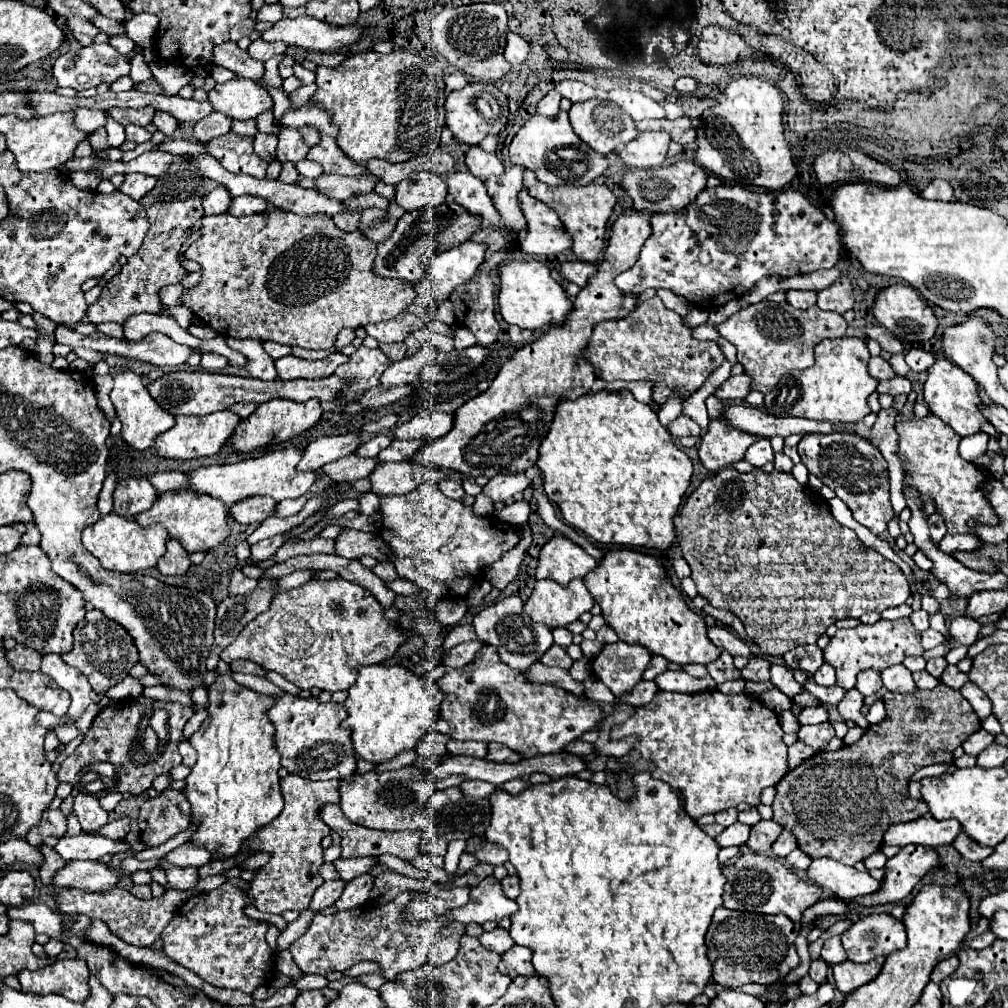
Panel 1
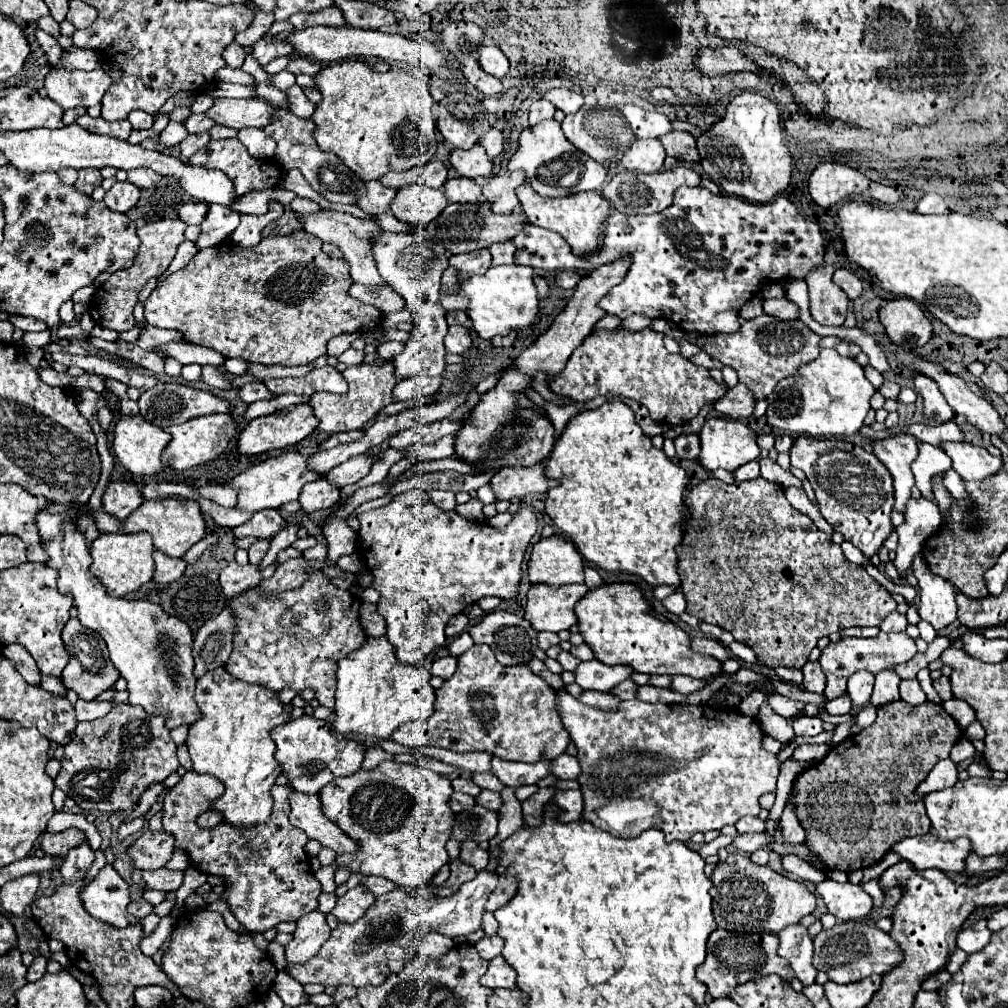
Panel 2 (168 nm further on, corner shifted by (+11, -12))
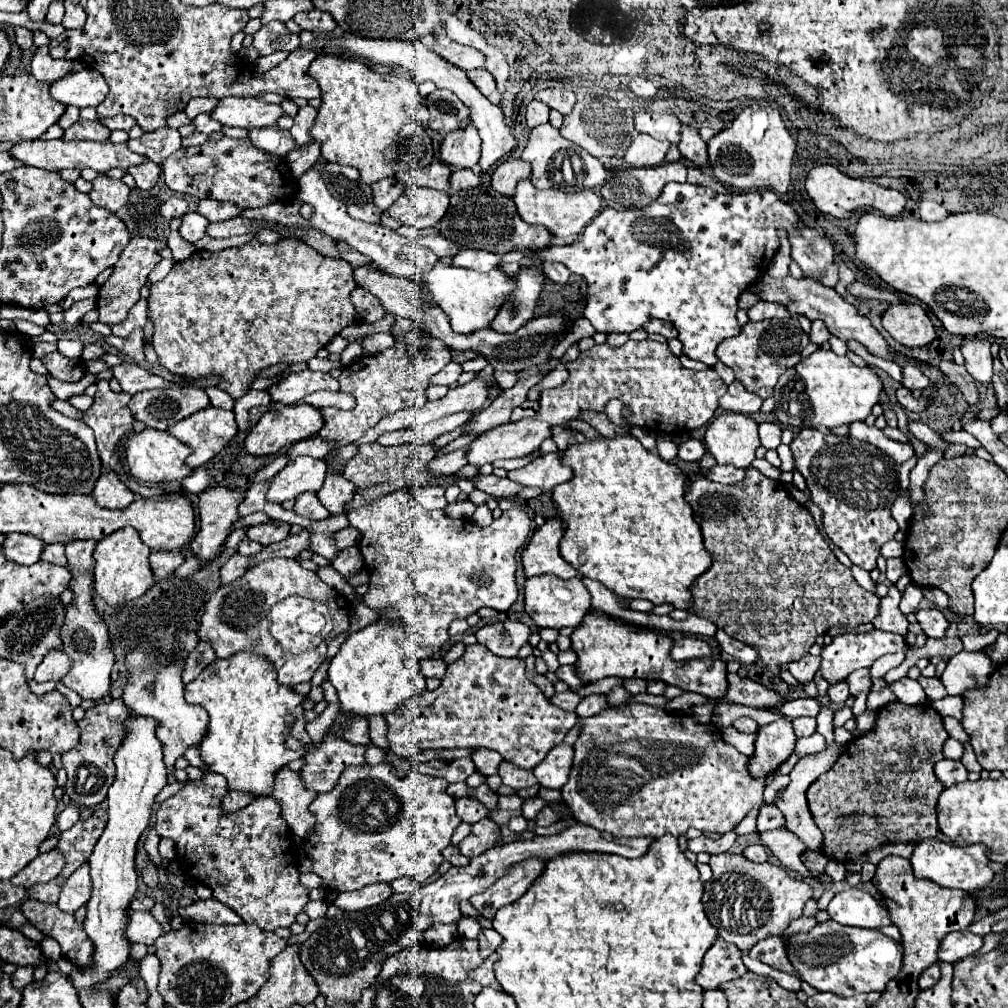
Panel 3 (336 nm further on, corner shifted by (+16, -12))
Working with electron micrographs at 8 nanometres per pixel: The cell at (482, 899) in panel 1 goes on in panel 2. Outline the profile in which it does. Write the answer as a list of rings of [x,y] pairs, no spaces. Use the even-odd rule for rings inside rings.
[[[479,871],[473,881],[463,883],[457,893],[453,893],[451,897],[445,897],[445,899],[413,901],[413,897],[409,897],[401,889],[395,889],[391,893],[385,893],[385,895],[377,897],[377,901],[367,909],[367,913],[359,921],[355,921],[355,923],[339,923],[331,931],[331,937],[315,953],[315,957],[311,957],[307,963],[301,963],[301,965],[289,965],[285,971],[287,971],[287,975],[291,975],[301,985],[321,983],[321,985],[355,985],[355,987],[367,987],[367,985],[371,985],[371,987],[377,987],[389,975],[401,971],[401,965],[407,961],[407,955],[391,955],[391,953],[395,953],[395,951],[407,951],[407,949],[401,949],[401,945],[407,945],[409,947],[409,943],[407,943],[409,929],[415,931],[419,927],[435,927],[435,933],[441,933],[445,937],[461,937],[461,935],[465,937],[469,933],[475,933],[477,929],[481,929],[481,925],[483,925],[483,913],[485,913],[485,899],[493,891],[495,883],[497,883],[497,875],[495,873]]]

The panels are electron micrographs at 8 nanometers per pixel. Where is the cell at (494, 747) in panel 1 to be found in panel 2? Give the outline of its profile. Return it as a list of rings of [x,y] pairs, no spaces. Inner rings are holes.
[[[499,757],[491,759],[491,771],[499,777],[499,781],[507,787],[521,787],[527,783],[537,783],[539,779],[547,777],[551,769],[551,761],[539,761],[539,763],[511,763],[503,761]]]

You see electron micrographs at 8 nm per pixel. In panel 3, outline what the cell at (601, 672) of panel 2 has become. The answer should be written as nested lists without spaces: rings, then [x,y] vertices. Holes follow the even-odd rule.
[[[560,665],[556,671],[556,677],[560,681],[564,681],[570,689],[578,689],[578,687],[582,687],[582,679],[576,675],[576,671],[572,667],[574,665]]]

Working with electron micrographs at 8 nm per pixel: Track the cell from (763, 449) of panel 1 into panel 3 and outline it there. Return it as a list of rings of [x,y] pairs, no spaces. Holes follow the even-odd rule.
[[[714,465],[708,473],[704,473],[704,477],[724,485],[734,485],[744,479],[744,469],[736,469],[732,465]]]

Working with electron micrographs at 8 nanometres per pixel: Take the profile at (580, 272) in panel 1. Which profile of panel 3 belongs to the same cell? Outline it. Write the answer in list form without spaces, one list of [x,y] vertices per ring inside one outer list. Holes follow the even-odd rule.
[[[544,261],[542,263],[542,271],[546,273],[548,279],[552,279],[554,283],[566,283],[568,277],[570,277],[570,271],[566,265],[560,265],[560,263],[550,263],[550,261]]]

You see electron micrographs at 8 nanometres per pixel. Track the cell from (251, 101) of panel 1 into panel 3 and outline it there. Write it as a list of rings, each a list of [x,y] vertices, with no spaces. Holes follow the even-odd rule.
[[[224,97],[212,113],[212,119],[228,127],[268,127],[284,115],[280,105],[266,103],[258,97]]]

